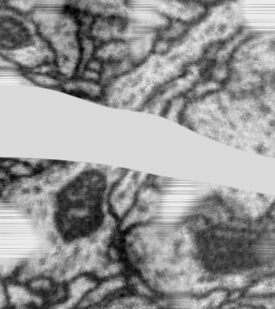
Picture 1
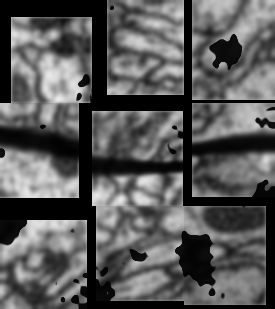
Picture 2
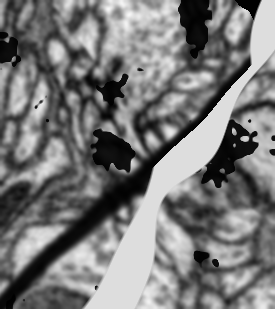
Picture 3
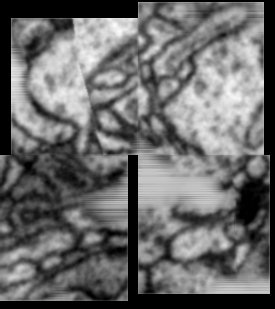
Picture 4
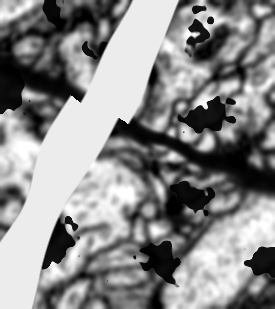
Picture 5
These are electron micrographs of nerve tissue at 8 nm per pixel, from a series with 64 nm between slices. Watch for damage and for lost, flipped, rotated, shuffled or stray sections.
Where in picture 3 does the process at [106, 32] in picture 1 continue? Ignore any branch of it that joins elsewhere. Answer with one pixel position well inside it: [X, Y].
[242, 222]

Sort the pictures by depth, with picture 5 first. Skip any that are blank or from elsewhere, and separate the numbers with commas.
5, 4, 3, 2, 1

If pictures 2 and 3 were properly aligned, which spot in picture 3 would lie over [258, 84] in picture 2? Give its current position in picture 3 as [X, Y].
[155, 308]

